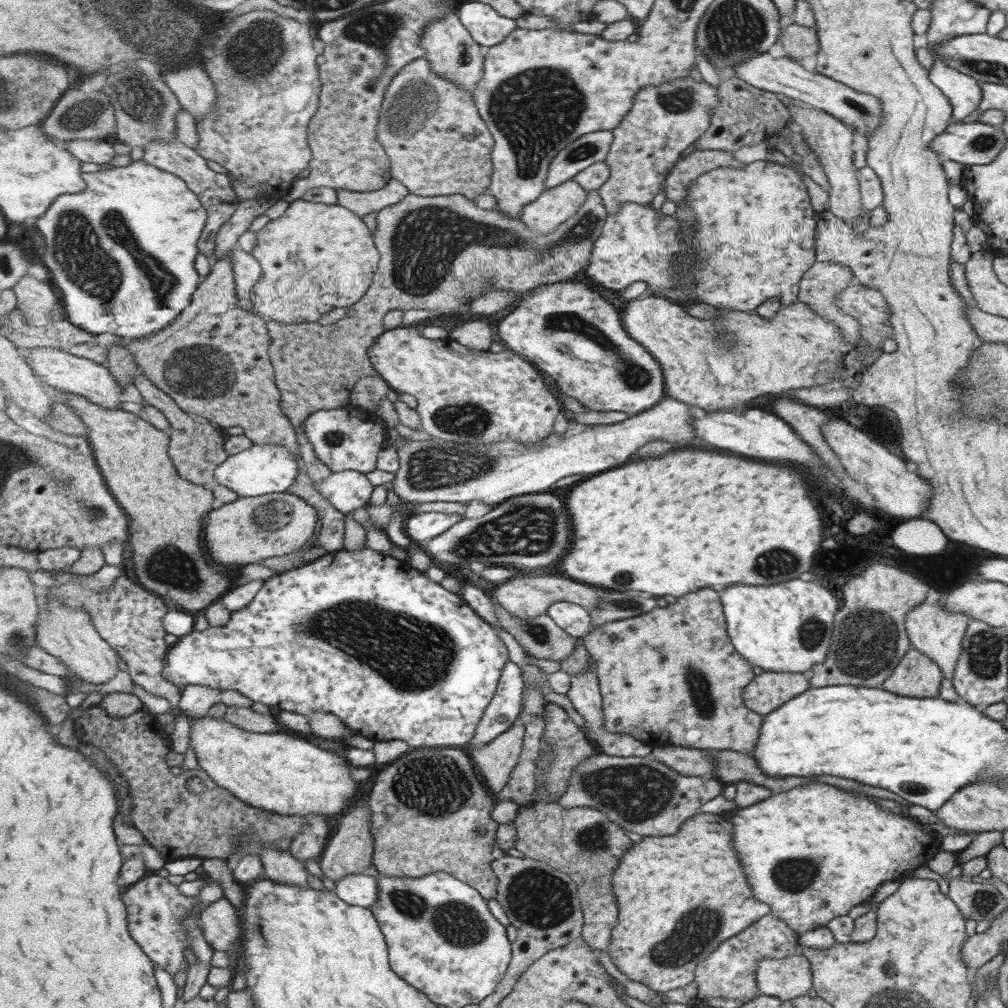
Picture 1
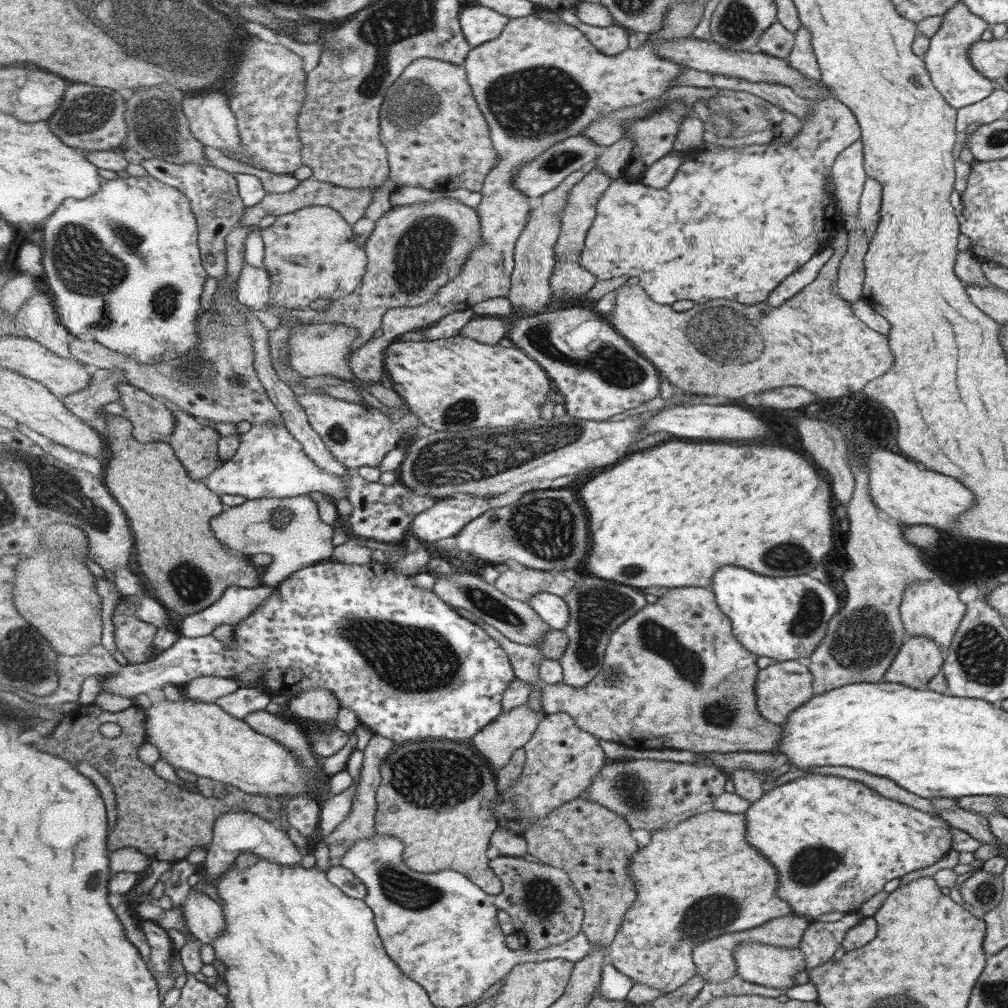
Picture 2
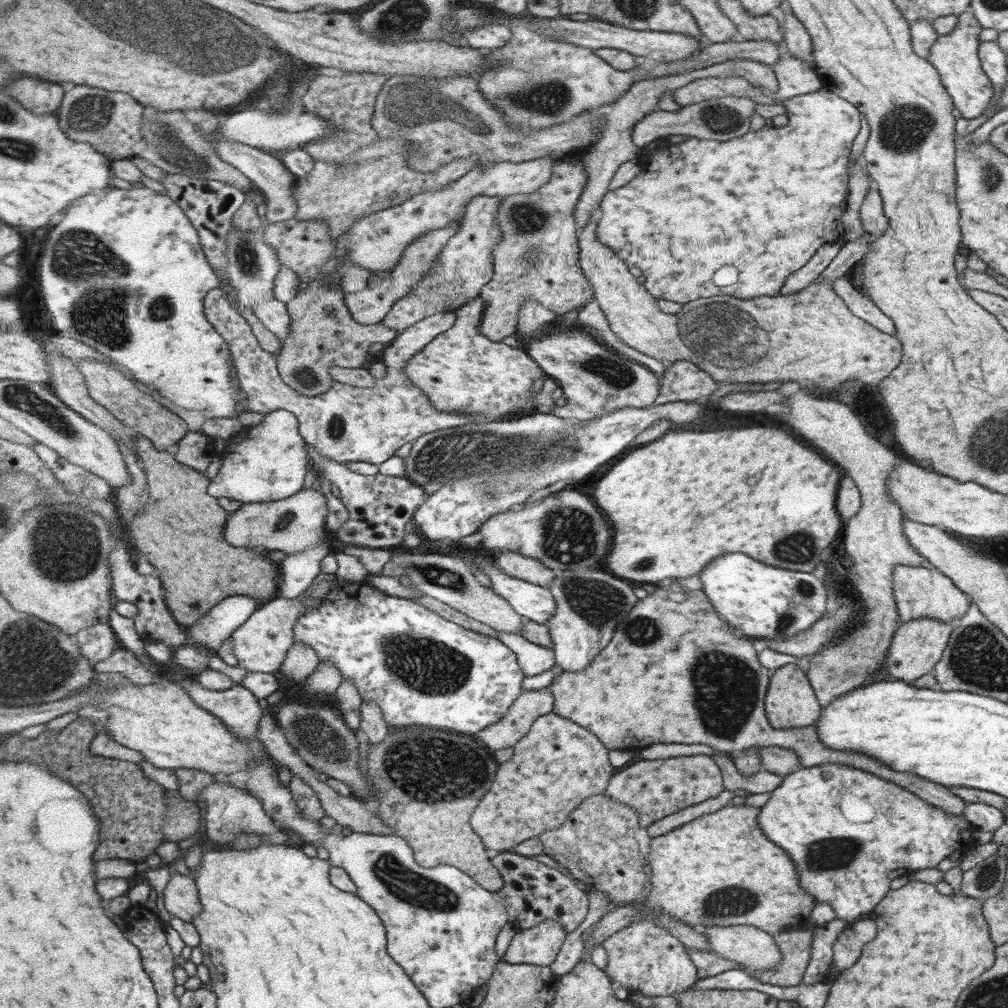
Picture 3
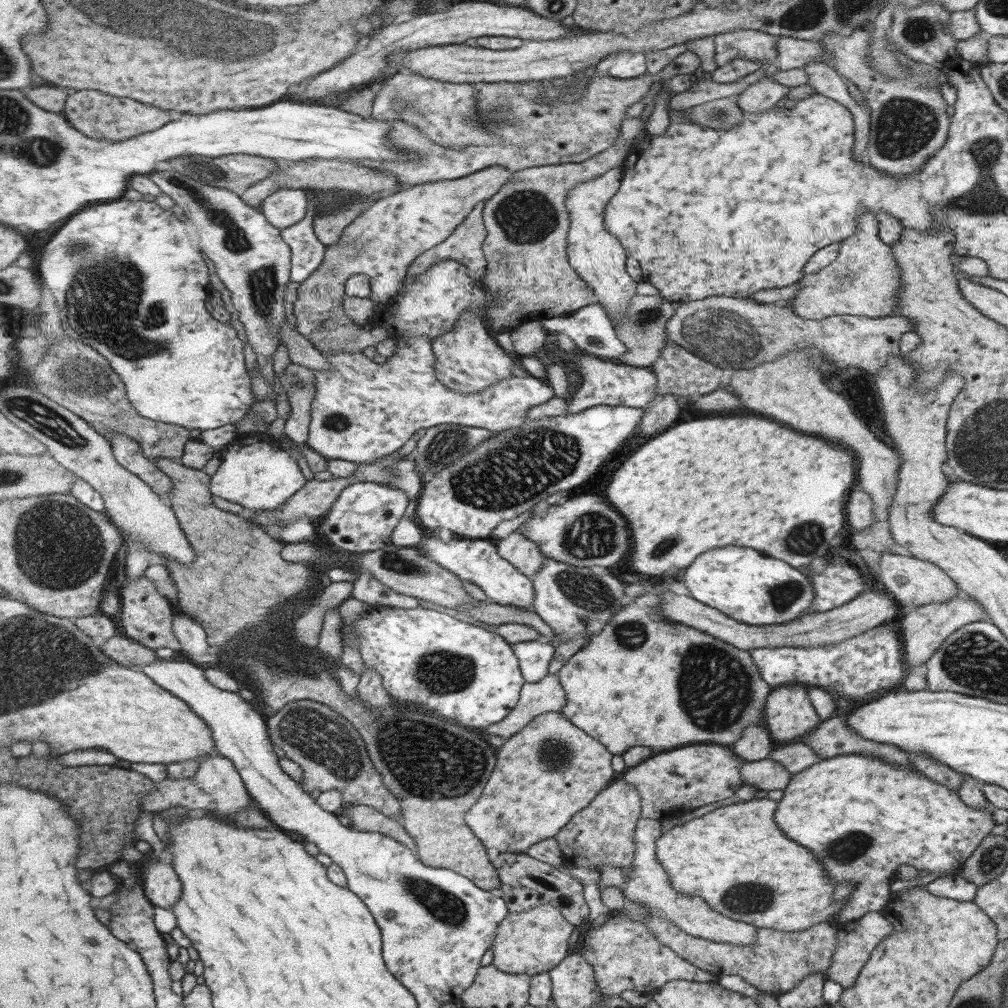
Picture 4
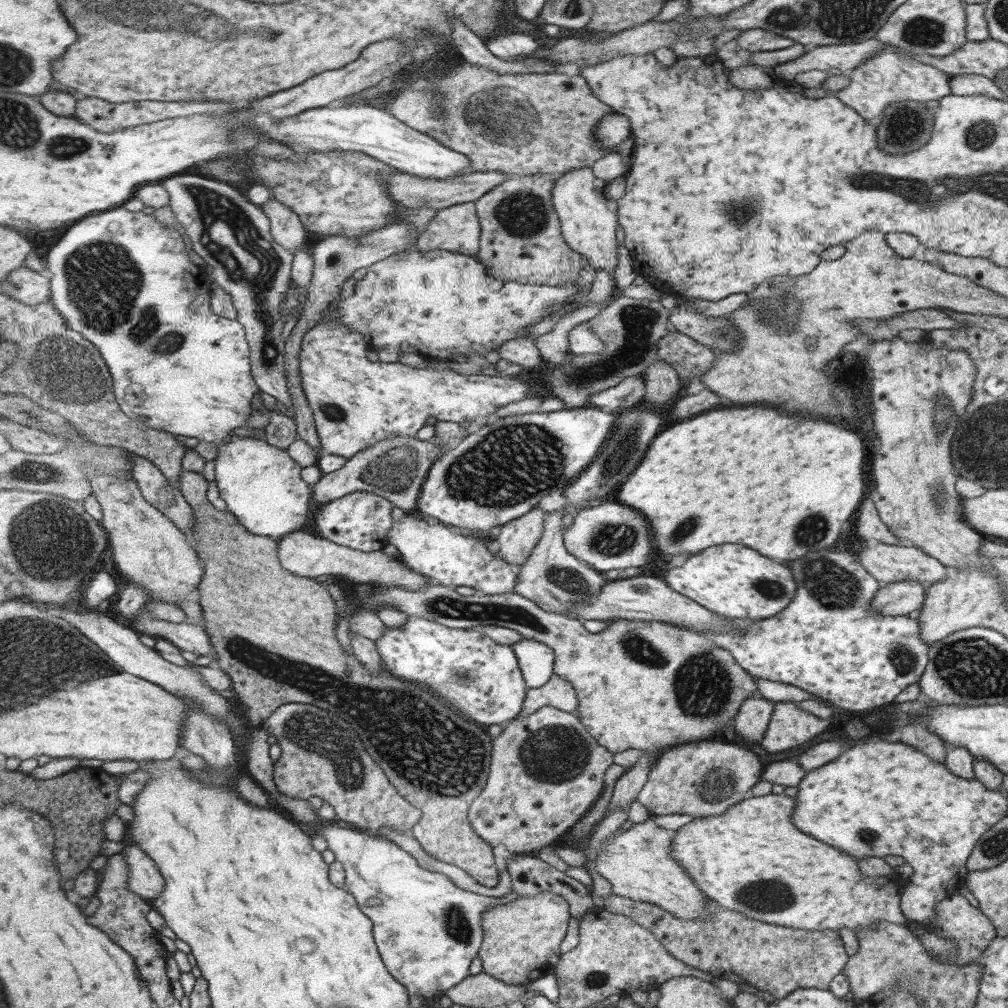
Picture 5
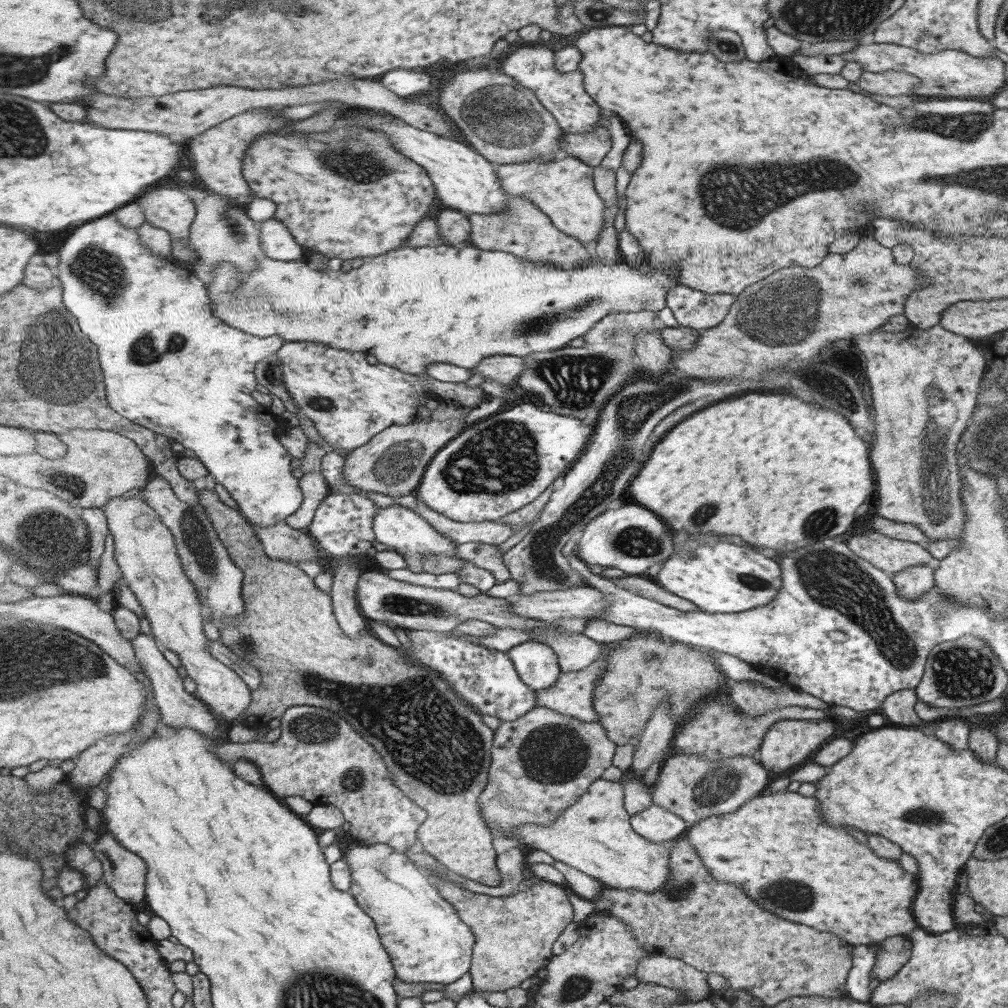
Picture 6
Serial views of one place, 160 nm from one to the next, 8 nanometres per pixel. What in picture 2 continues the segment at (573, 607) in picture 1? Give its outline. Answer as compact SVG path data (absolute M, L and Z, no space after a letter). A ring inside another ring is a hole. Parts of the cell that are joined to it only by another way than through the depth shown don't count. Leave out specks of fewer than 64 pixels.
M538 592L528 602L552 629L565 630L571 620L569 603L559 595L549 592Z

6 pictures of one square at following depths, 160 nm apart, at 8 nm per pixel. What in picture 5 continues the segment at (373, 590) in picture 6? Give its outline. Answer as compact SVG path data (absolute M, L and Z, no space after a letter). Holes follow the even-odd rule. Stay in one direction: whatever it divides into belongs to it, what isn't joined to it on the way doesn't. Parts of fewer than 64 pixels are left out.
M433 585L424 588L423 590L407 590L406 588L401 587L378 586L378 591L375 594L372 594L369 598L363 599L362 604L368 609L377 612L379 607L389 605L400 611L405 611L408 616L427 618L427 620L434 620L435 622L440 622L441 624L446 624L447 626L455 628L473 629L479 626L502 626L505 628L512 628L513 630L521 632L525 639L535 639L548 644L556 652L556 665L554 666L554 671L559 676L565 677L567 680L571 681L571 684L574 684L575 690L578 692L579 708L576 714L578 714L580 720L586 725L590 733L599 741L599 744L602 744L605 748L608 748L614 753L625 752L631 748L648 750L648 748L664 748L665 746L667 749L670 749L675 746L691 743L692 741L719 739L725 726L729 726L729 724L734 723L735 719L737 719L739 707L746 702L746 698L756 695L757 692L754 677L752 677L750 673L745 672L745 670L739 666L737 659L733 656L733 653L730 650L715 644L715 642L708 639L707 636L700 635L697 631L681 628L677 625L672 625L671 623L659 621L636 621L618 618L610 621L608 629L599 632L599 634L593 634L586 629L583 621L576 619L575 617L568 617L567 615L557 614L555 612L547 612L536 602L521 596L517 592L502 595L491 595L479 592L477 595L473 596L461 596L461 594L456 592L454 588L442 585Z

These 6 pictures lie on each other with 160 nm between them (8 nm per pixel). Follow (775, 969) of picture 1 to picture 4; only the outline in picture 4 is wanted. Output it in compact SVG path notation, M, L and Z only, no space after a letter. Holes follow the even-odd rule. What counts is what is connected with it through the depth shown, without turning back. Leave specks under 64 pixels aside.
M642 817L635 830L636 851L634 864L627 868L627 886L625 895L651 908L661 910L667 920L677 925L685 933L705 940L715 940L715 943L729 943L731 945L751 945L755 940L755 927L731 920L715 910L703 898L689 898L685 892L679 892L670 880L670 873L658 859L658 840L665 834L661 828L661 820Z

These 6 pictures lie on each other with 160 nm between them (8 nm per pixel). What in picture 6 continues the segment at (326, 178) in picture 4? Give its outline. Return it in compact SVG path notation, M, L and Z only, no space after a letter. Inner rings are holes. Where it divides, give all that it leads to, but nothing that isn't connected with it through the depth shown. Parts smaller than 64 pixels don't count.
M569 155L556 160L532 160L517 164L498 165L496 172L502 186L511 195L529 197L543 212L546 212L563 233L594 247L607 224L608 204L598 193L594 183L594 167L579 157Z

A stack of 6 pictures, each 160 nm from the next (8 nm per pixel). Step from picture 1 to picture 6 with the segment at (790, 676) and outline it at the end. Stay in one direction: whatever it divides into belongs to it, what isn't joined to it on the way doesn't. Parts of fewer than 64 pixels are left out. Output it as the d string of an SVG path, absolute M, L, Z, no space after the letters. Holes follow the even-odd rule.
M779 720L771 724L770 728L763 734L762 742L757 750L759 764L776 776L785 775L787 770L799 766L810 752L819 750L819 746L831 736L834 723L829 720Z

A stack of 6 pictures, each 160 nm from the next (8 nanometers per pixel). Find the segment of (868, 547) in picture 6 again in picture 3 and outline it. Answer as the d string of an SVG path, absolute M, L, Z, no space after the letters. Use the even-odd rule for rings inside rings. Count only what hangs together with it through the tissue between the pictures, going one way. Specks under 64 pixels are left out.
M896 564L891 570L892 595L896 604L899 621L930 617L941 622L958 619L967 610L970 601L967 595L957 589L941 572L921 566Z

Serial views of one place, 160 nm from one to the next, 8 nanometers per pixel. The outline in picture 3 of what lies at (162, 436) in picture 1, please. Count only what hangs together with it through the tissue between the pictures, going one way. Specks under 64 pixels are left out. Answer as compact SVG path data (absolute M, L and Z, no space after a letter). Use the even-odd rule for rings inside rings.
M143 433L137 434L138 437L134 439L135 449L139 462L148 475L149 500L144 504L145 512L134 516L128 528L134 539L133 546L155 568L156 575L163 582L166 603L176 620L185 628L193 626L206 612L228 596L249 595L259 599L262 604L277 598L278 586L283 576L280 563L251 551L251 548L236 547L226 540L225 528L229 512L208 491L212 477L177 462L174 451L161 452Z

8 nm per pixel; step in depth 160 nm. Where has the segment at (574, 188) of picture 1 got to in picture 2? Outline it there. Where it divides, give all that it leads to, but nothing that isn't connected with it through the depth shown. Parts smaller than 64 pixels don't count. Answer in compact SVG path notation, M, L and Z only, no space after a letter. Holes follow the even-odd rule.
M587 168L572 172L554 191L542 196L540 206L530 211L526 230L516 244L509 300L512 308L519 307L523 312L527 312L529 317L544 313L553 302L550 278L556 268L554 246L560 238L562 214L568 205L568 196L575 185L584 179L586 173Z

